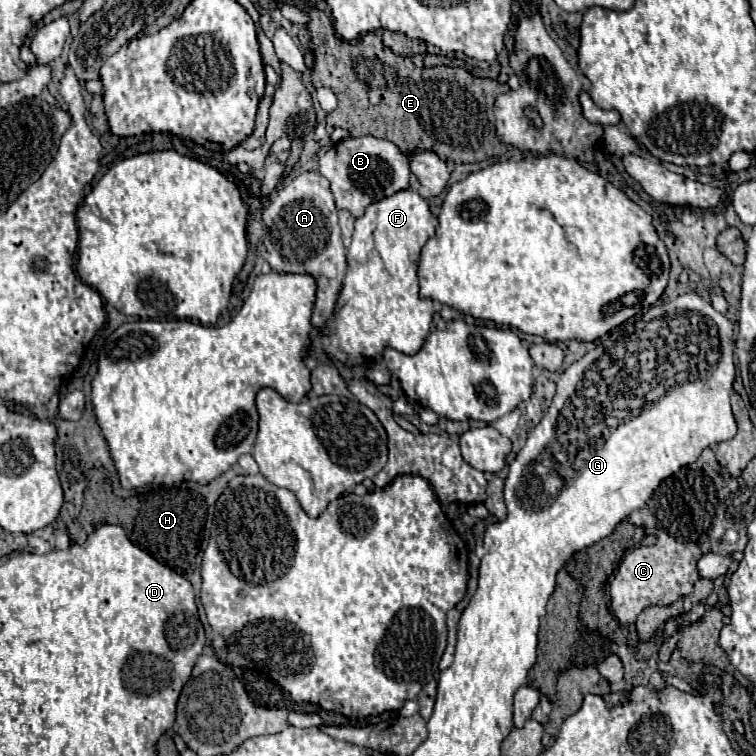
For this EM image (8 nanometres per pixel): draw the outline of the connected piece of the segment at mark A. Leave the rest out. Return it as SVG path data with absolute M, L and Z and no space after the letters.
M306 172L296 176L290 184L274 192L270 206L262 216L268 226L266 262L272 270L282 274L308 274L316 280L316 300L312 312L312 326L322 328L334 312L342 278L346 274L346 250L338 226L338 210L330 192L330 184L318 172Z

